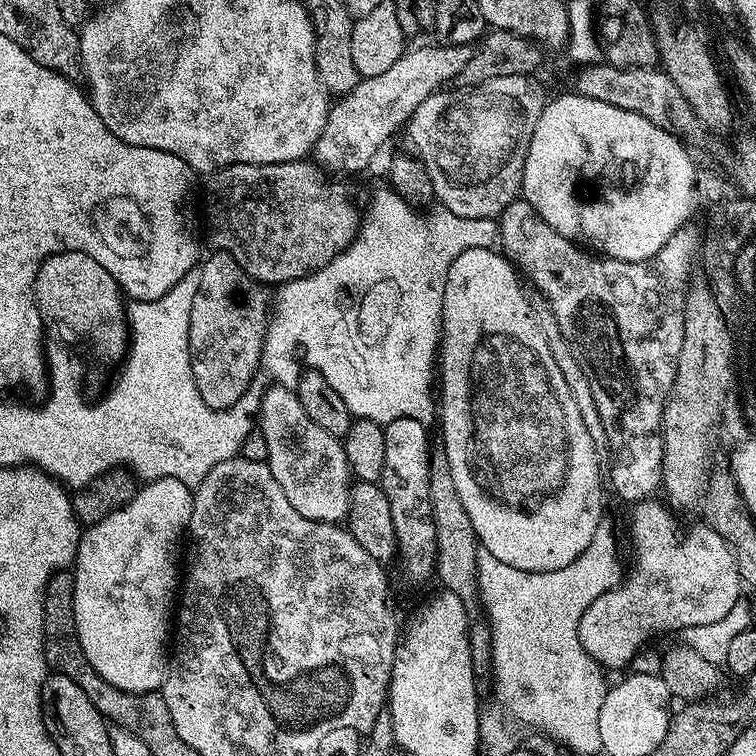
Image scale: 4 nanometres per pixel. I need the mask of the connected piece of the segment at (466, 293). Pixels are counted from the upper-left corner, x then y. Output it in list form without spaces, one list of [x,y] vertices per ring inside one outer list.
[[[492,248],[466,250],[454,258],[448,277],[444,280],[440,306],[442,339],[438,349],[438,420],[440,418],[440,432],[444,435],[442,447],[450,462],[450,474],[454,474],[454,486],[458,489],[458,498],[462,498],[462,506],[466,506],[466,514],[470,514],[470,526],[474,526],[479,547],[494,554],[498,562],[514,566],[514,570],[553,572],[572,567],[586,546],[590,546],[594,530],[598,530],[598,522],[605,519],[604,492],[600,489],[601,461],[597,457],[594,442],[590,442],[590,434],[586,434],[586,425],[566,386],[566,378],[562,378],[550,355],[550,346],[546,346],[546,334],[540,329],[540,320],[532,313],[532,304],[524,297],[516,275],[517,269],[507,255]]]

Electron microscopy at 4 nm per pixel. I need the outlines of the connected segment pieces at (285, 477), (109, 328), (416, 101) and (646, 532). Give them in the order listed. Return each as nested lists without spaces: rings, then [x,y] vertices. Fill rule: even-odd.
[[[273,383],[262,392],[258,413],[258,430],[266,438],[266,454],[274,482],[282,486],[282,494],[302,518],[327,524],[340,524],[348,515],[354,477],[346,460],[346,450],[337,437],[326,434],[302,410],[302,402],[291,388]]]
[[[56,252],[53,256],[47,256],[36,275],[35,289],[36,305],[45,329],[52,331],[53,328],[72,340],[92,344],[92,352],[100,360],[119,361],[127,353],[130,347],[130,324],[126,319],[126,304],[124,308],[120,286],[94,256],[85,252]]]
[[[439,42],[424,44],[421,48],[409,47],[402,54],[402,58],[398,58],[398,62],[394,62],[394,66],[390,66],[390,70],[360,79],[350,91],[343,93],[337,99],[340,100],[337,104],[335,101],[329,107],[326,126],[322,130],[314,149],[315,163],[332,174],[360,172],[363,168],[370,167],[372,159],[379,154],[380,147],[399,128],[401,131],[407,125],[408,120],[414,114],[414,110],[418,110],[418,106],[422,106],[422,102],[426,102],[426,98],[430,98],[445,86],[451,85],[448,84],[451,80],[455,81],[460,77],[466,62],[470,62],[473,51],[473,45],[470,44],[442,44]]]
[[[649,498],[639,501],[633,508],[636,509],[632,512],[632,552],[636,555],[636,565],[633,566],[632,573],[630,573],[629,576],[627,573],[616,588],[610,589],[610,591],[602,594],[601,597],[594,599],[594,602],[590,602],[590,606],[586,606],[586,610],[580,619],[580,640],[583,642],[585,650],[591,654],[593,660],[596,660],[604,670],[624,667],[627,669],[629,665],[631,665],[632,659],[649,643],[649,641],[647,641],[648,636],[654,635],[655,632],[664,631],[676,634],[684,627],[707,626],[712,622],[716,622],[718,619],[725,617],[742,596],[742,594],[740,594],[742,581],[738,574],[738,566],[732,553],[732,547],[729,546],[713,528],[707,526],[692,528],[684,537],[680,537],[680,532],[676,529],[676,520],[672,517],[672,515],[674,515],[673,509],[669,507],[667,503],[661,502],[661,504],[659,504],[656,498]]]

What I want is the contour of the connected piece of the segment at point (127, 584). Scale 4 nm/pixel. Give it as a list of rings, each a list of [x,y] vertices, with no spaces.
[[[178,478],[147,481],[126,506],[104,516],[102,522],[87,525],[76,547],[74,561],[74,622],[76,637],[86,662],[110,686],[127,692],[155,692],[164,687],[164,673],[170,659],[170,629],[174,605],[182,580],[182,541],[192,517],[193,489]]]

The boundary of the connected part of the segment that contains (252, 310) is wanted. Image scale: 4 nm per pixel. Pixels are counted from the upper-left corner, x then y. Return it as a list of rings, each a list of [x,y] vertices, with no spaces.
[[[213,251],[211,255],[208,261],[205,259],[199,265],[198,294],[194,294],[194,310],[190,314],[190,362],[202,402],[211,408],[225,409],[234,406],[234,402],[241,400],[245,392],[253,387],[256,368],[258,372],[261,367],[264,335],[268,333],[270,319],[270,292],[265,285],[248,277],[230,254]]]

